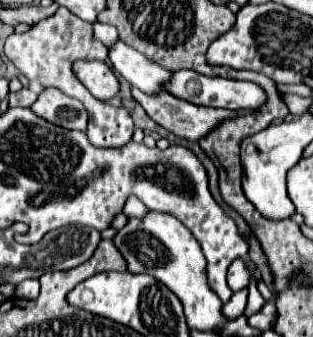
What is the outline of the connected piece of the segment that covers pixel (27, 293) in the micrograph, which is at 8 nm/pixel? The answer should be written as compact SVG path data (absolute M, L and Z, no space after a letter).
M26 279L20 283L20 285L16 285L16 297L20 297L20 299L36 299L38 297L40 291L40 283L38 279Z

